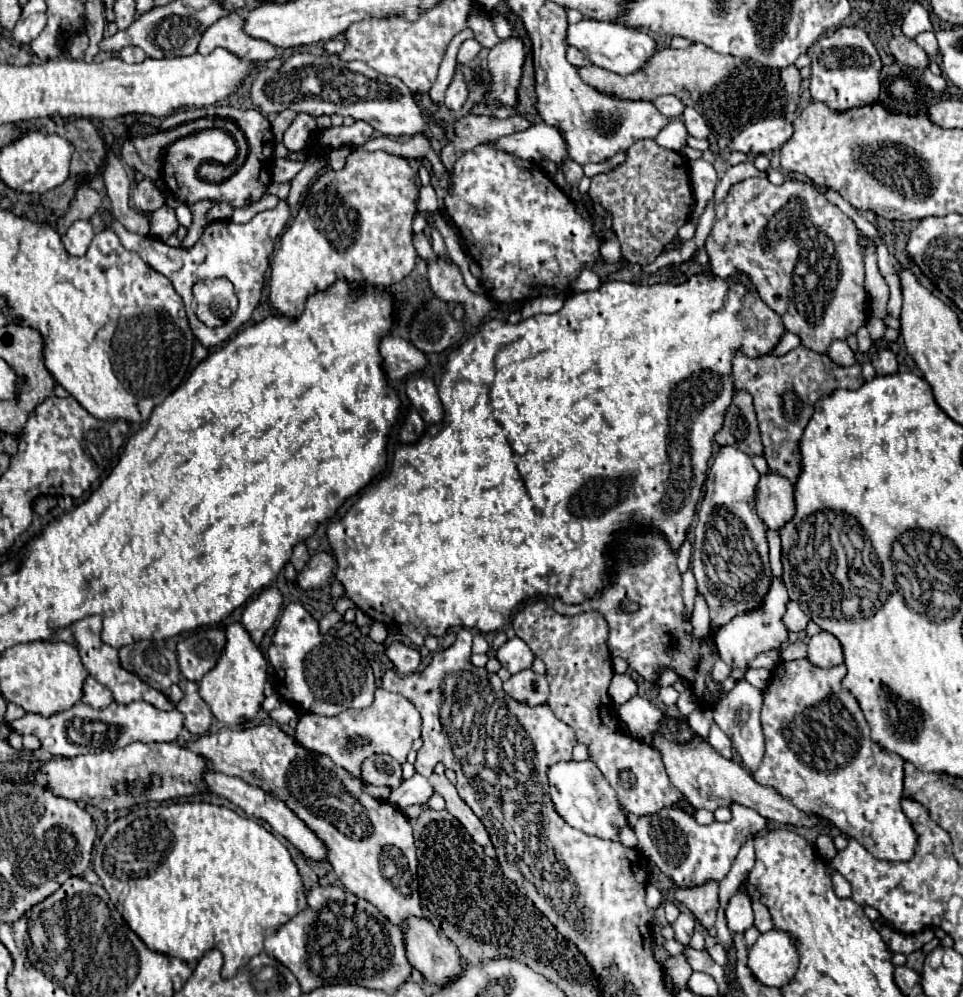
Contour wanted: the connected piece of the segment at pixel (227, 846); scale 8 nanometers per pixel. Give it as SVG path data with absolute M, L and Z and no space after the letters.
M203 801L140 808L118 818L106 828L94 848L92 864L120 916L150 950L192 966L208 950L216 948L224 956L222 978L226 980L240 966L248 964L252 956L262 952L268 934L306 906L302 878L276 836L258 822L238 816L234 810Z

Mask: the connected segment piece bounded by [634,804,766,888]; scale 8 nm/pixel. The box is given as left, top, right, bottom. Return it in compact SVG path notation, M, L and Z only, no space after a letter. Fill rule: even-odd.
M738 804L730 807L732 820L726 824L715 821L710 826L700 826L690 814L686 814L682 808L672 806L664 808L656 814L640 816L634 824L634 832L638 836L638 842L642 844L642 850L646 856L666 874L674 880L680 888L690 888L704 884L706 880L722 880L740 850L740 846L746 842L748 836L754 832L760 832L766 826L766 818L762 818L758 812L750 808L742 808Z

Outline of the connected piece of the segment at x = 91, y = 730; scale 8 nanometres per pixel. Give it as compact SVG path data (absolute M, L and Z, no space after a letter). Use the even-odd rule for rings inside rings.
M112 702L108 708L90 708L88 704L76 704L74 708L54 714L50 718L26 714L20 720L14 720L10 726L18 734L34 734L42 742L42 750L52 756L74 758L80 754L96 754L104 750L118 750L132 742L176 742L182 730L184 716L178 710L158 710L146 702L118 704ZM114 742L114 748L112 748Z

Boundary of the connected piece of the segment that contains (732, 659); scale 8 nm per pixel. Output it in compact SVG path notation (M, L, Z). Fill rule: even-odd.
M776 576L770 578L770 588L764 596L764 600L750 612L738 614L734 616L728 624L724 624L716 634L716 646L718 646L718 654L726 664L732 664L736 668L734 676L740 678L746 672L746 664L756 658L758 654L766 654L770 650L778 650L786 640L788 640L788 628L784 626L782 618L786 614L786 604L788 604L788 594L786 588L782 584L782 580L778 580Z

